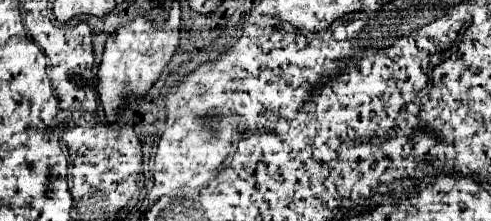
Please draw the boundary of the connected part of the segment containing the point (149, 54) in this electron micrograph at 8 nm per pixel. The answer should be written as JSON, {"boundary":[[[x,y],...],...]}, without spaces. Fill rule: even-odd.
{"boundary":[[[136,17],[126,21],[118,31],[110,33],[106,39],[102,63],[98,67],[98,95],[102,107],[106,111],[108,121],[116,121],[116,111],[124,107],[124,101],[130,95],[144,97],[154,81],[160,77],[162,69],[170,61],[178,47],[178,27],[166,19],[164,23],[156,23],[150,17]]]}

